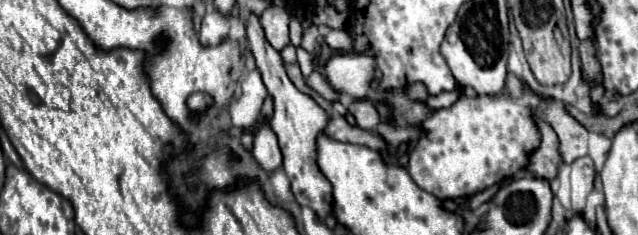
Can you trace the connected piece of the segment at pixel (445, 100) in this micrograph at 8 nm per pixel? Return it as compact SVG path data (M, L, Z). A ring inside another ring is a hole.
M456 86L456 90L454 90L452 94L448 94L448 92L440 94L440 96L438 96L438 104L434 104L432 108L446 108L446 106L452 106L452 102L456 102L456 98L460 96L460 92L462 92L462 88Z

